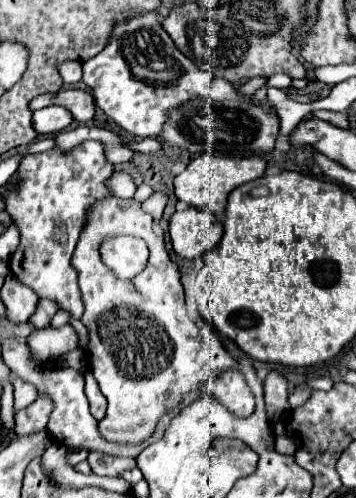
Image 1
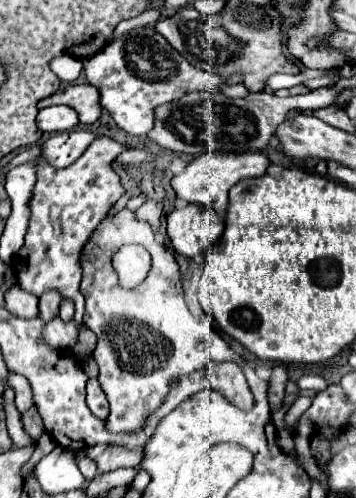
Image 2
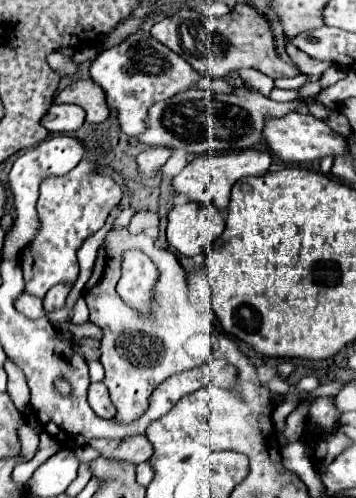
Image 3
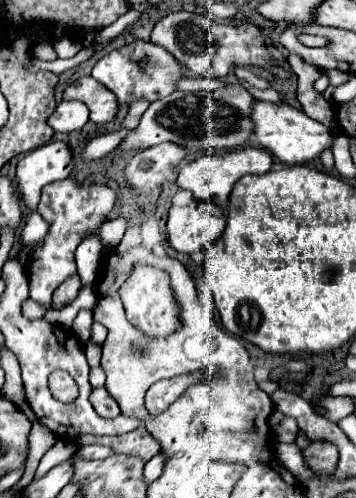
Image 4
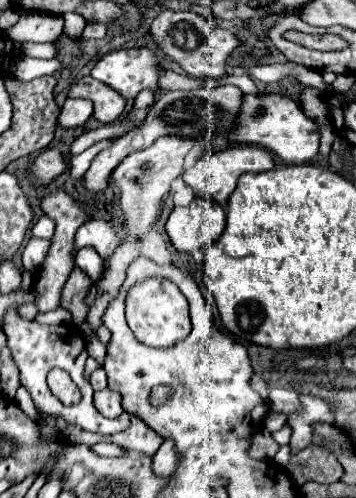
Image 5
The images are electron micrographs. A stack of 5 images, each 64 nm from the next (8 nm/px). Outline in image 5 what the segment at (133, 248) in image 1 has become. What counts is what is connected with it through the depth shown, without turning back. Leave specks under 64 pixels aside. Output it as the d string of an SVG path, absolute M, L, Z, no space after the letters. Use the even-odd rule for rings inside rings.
M148 278L134 286L126 298L126 320L136 340L152 348L172 348L172 344L184 340L190 332L188 302L170 280Z

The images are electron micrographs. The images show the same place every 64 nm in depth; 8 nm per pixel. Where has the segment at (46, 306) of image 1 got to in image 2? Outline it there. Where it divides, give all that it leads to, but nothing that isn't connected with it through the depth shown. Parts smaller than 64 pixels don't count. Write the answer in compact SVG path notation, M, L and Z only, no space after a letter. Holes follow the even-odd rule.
M54 290L40 296L40 318L44 322L50 322L58 314L60 302L62 302L62 296L60 296L60 292L54 292Z

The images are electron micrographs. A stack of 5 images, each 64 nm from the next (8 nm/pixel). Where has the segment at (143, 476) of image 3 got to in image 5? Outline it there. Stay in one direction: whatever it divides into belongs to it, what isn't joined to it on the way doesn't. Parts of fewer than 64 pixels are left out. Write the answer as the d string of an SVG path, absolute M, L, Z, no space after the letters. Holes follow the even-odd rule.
M164 438L162 446L154 454L154 464L152 464L154 474L158 474L158 476L170 476L170 474L176 472L178 464L180 464L180 456L178 456L178 452L174 448L174 442L170 438Z

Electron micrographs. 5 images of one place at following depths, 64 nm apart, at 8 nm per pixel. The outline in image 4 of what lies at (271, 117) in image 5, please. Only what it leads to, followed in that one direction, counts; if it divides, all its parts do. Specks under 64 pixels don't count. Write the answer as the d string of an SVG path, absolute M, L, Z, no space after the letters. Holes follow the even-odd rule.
M256 100L256 104L252 106L252 120L256 120L256 140L286 164L304 164L308 160L318 158L324 148L332 146L330 130L324 124L308 118L304 112L296 110L286 102L274 104Z

